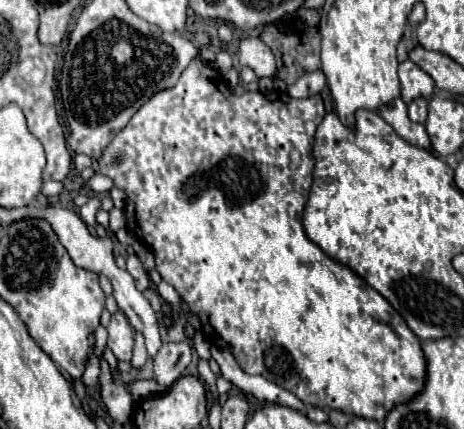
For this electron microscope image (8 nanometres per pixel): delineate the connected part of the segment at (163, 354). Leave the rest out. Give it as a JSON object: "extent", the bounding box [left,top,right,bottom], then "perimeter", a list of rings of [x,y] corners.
{"extent":[153,340,193,386],"perimeter":[[[183,340],[179,344],[163,344],[157,356],[153,358],[153,376],[161,386],[173,384],[189,366],[193,354],[191,340]]]}

